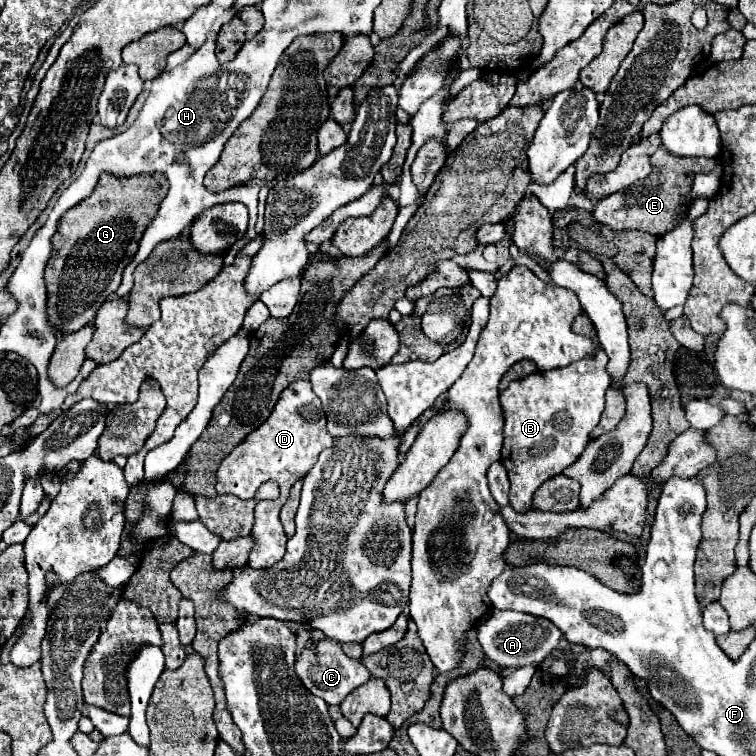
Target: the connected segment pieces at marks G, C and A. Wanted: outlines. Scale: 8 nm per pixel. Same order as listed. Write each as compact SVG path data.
M103 174L93 194L59 220L53 236L53 252L45 268L47 316L59 336L91 324L99 306L119 288L123 268L135 256L139 240L155 218L167 188L165 176L159 174L131 178Z
M319 640L317 654L313 654L309 650L301 650L301 654L295 662L295 670L301 678L301 682L305 684L305 688L311 690L315 696L323 698L327 704L341 704L347 694L351 694L355 688L359 688L361 684L371 680L371 674L367 672L363 662L345 656L345 652L341 650L341 644L333 642L333 640Z
M495 608L477 622L475 630L487 660L499 664L501 668L539 666L559 646L559 640L563 638L559 628L555 628L555 624L551 624L549 620L523 612L503 612Z

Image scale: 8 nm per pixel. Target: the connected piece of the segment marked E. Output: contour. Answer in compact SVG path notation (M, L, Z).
M659 148L651 156L651 176L647 176L639 184L633 184L629 190L599 200L593 208L593 218L613 230L643 230L653 236L663 236L667 228L671 228L671 224L675 222L675 208L679 206L681 198L691 190L695 174L707 174L713 170L713 166L713 158L679 158Z

